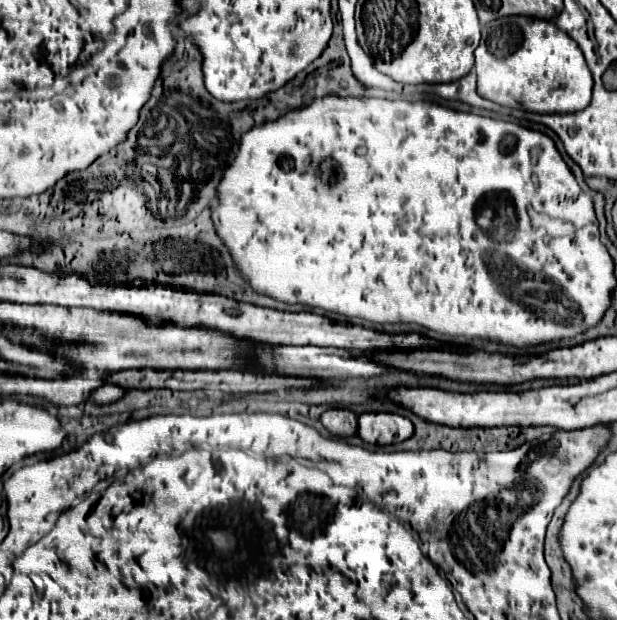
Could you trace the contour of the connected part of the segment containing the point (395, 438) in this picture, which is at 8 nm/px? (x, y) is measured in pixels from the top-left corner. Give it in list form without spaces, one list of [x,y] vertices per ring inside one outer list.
[[[368,412],[358,418],[358,436],[368,444],[394,444],[404,442],[414,432],[414,424],[400,414]]]

